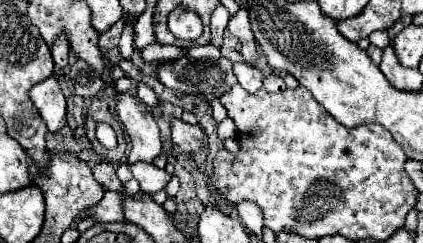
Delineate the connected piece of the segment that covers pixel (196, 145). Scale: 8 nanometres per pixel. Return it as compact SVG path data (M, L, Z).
M171 118L171 142L177 154L201 150L201 142L199 142L201 138L203 138L203 132L199 126L187 124L181 118Z

